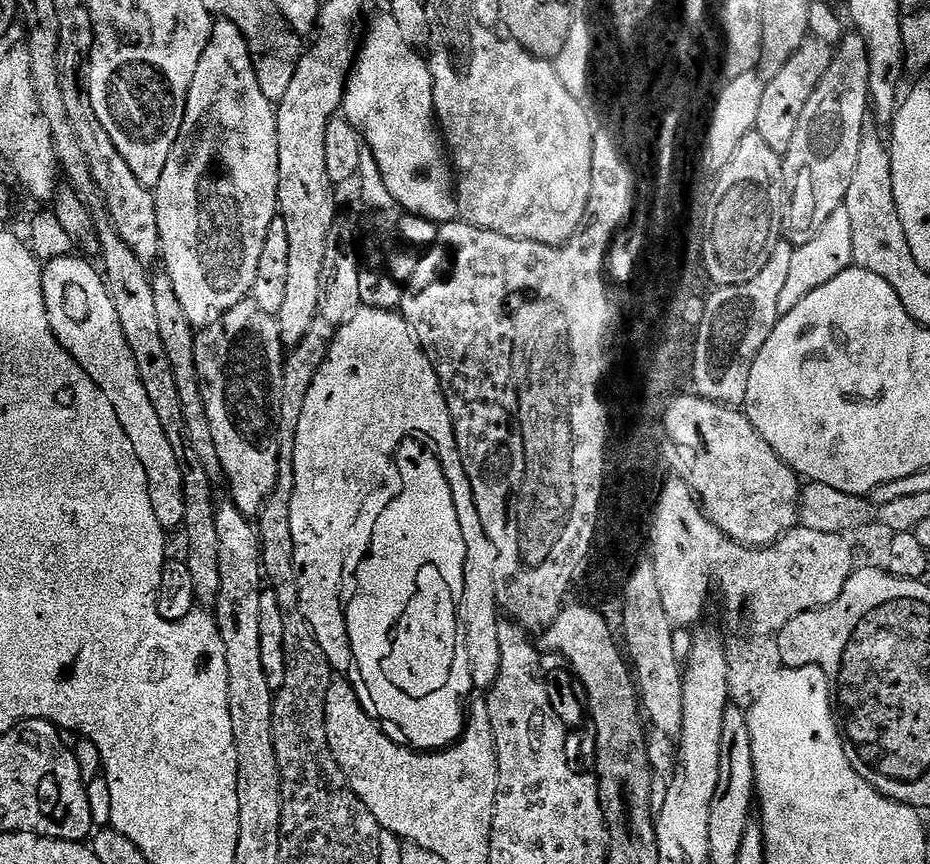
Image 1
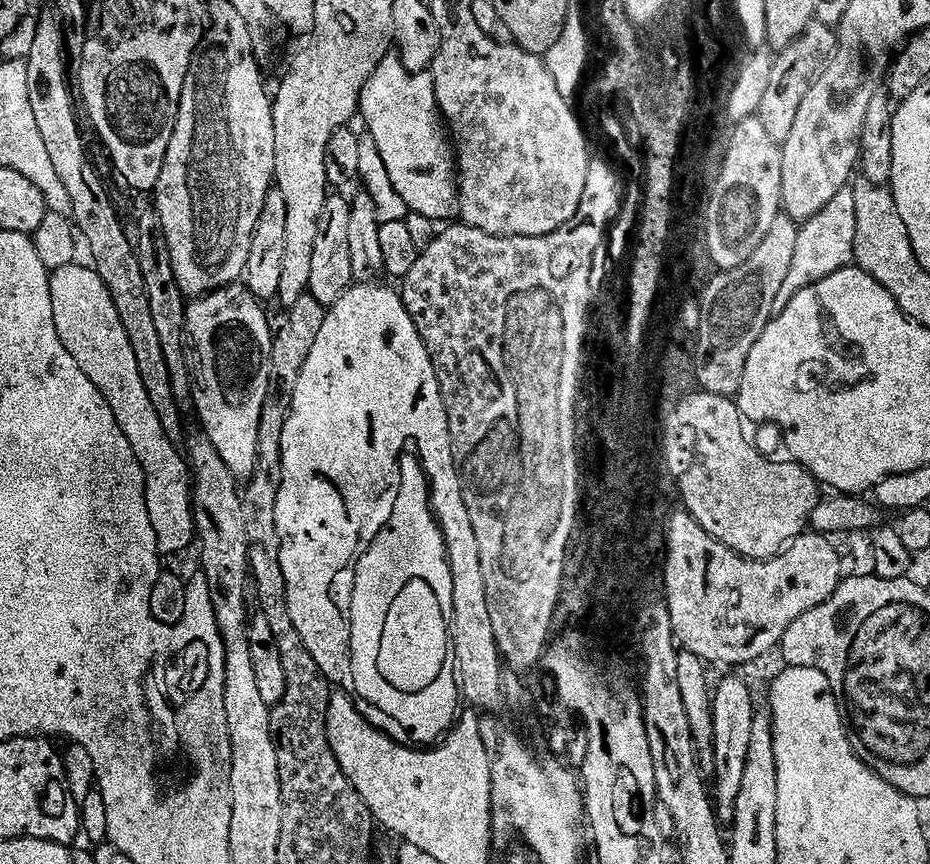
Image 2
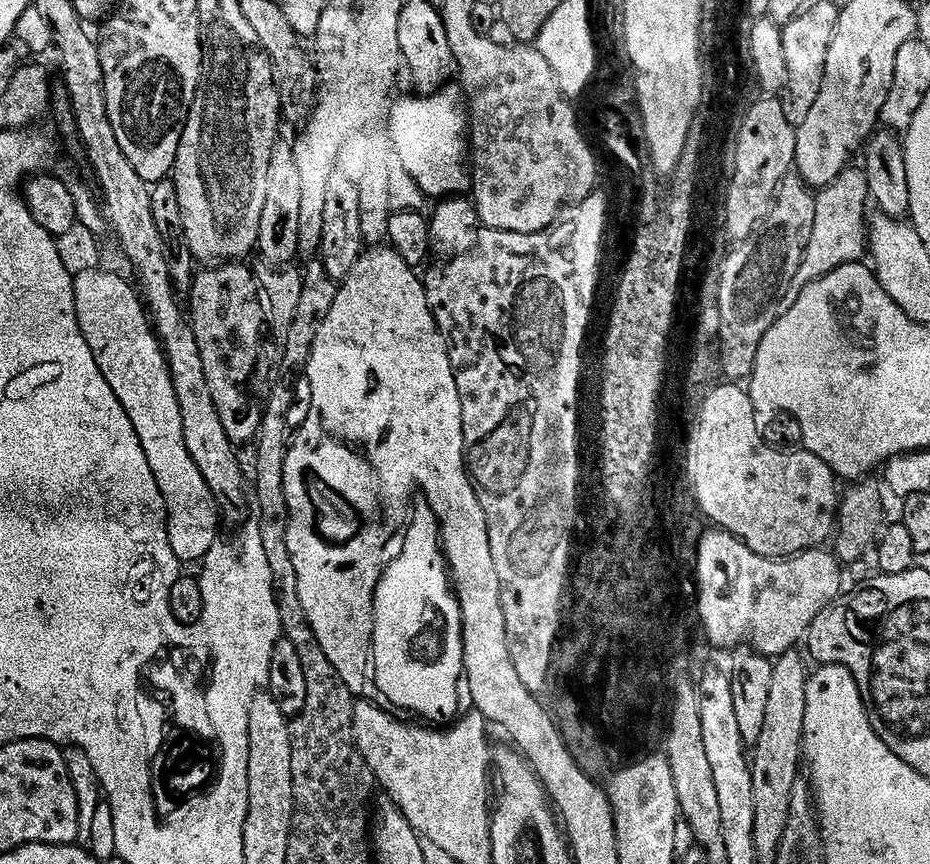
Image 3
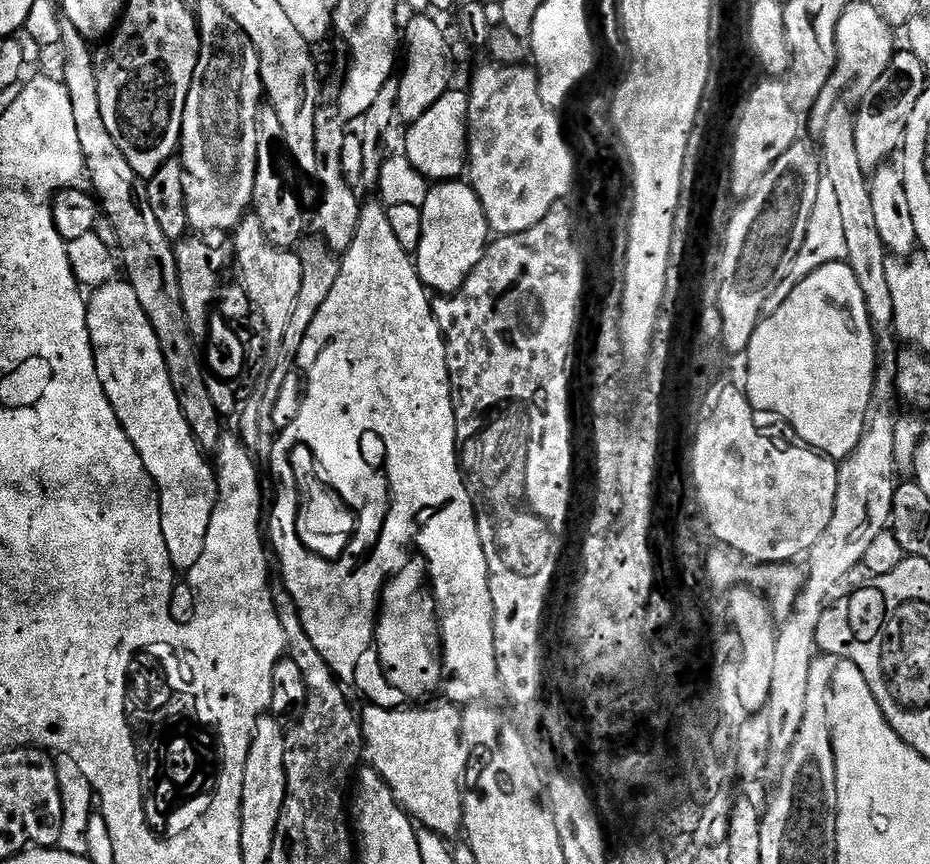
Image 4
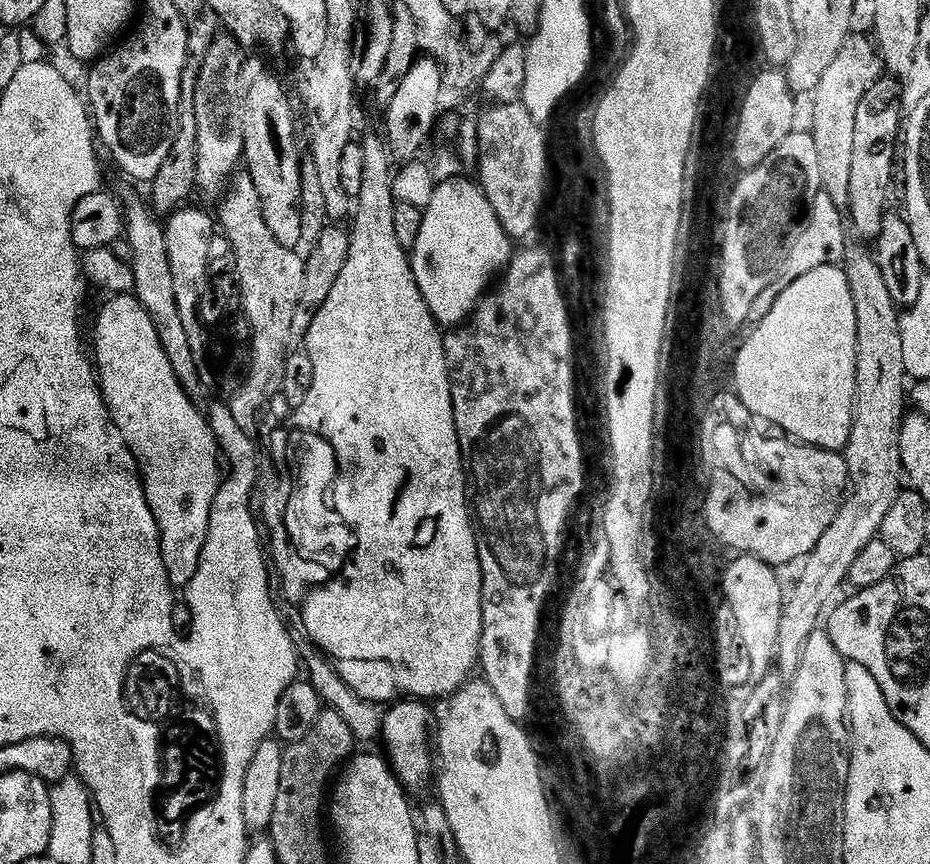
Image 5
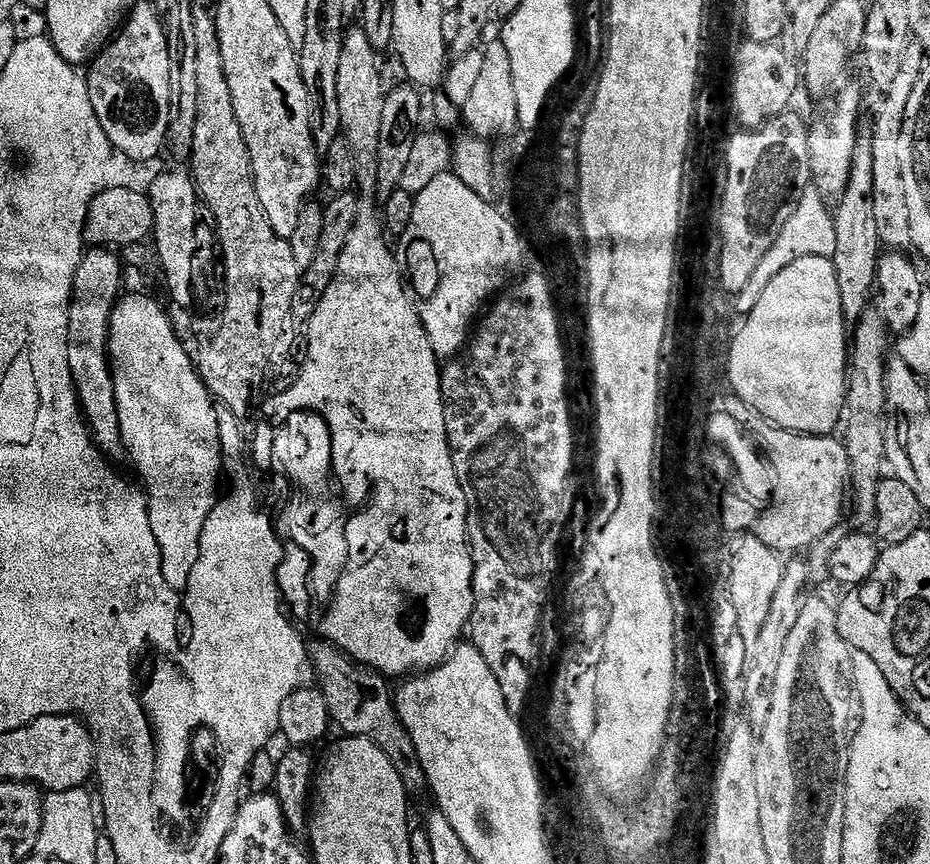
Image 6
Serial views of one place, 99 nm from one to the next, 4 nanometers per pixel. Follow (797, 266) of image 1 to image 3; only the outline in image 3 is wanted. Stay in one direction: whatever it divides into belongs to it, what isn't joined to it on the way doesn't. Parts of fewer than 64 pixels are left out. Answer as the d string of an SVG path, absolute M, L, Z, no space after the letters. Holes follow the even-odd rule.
M853 166L845 167L843 174L827 188L819 189L814 210L814 230L810 230L810 242L806 246L806 254L802 258L802 266L798 266L798 274L794 274L794 282L790 282L787 299L797 300L814 282L818 282L826 274L838 270L847 264L858 264L866 256L866 216L864 220L864 203L869 203L868 174L860 172Z

